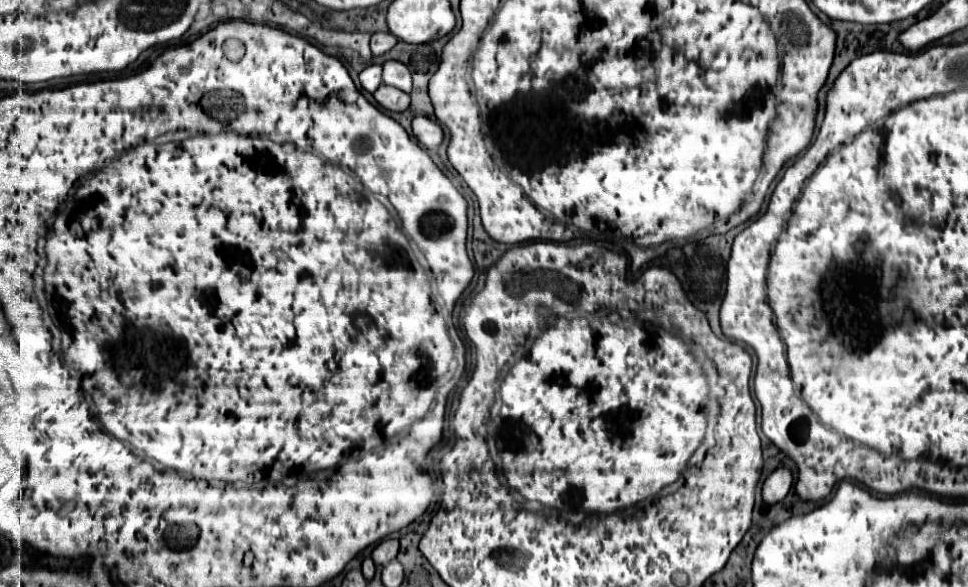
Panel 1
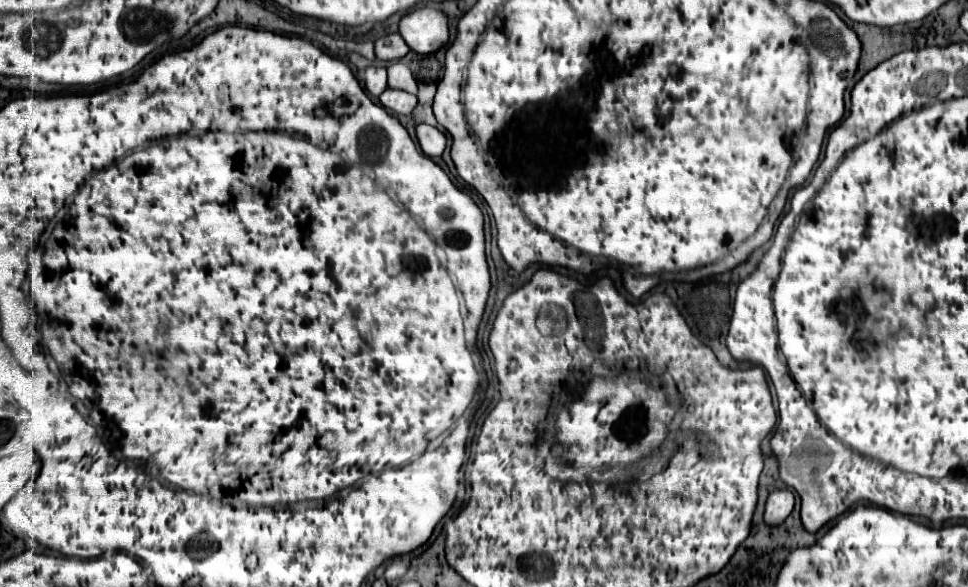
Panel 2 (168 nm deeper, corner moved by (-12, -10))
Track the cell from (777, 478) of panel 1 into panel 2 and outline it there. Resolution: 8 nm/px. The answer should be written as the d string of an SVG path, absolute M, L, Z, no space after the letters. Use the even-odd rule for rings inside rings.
M775 489L769 493L767 505L765 505L765 521L769 525L779 525L787 519L787 515L794 509L795 497L788 489Z

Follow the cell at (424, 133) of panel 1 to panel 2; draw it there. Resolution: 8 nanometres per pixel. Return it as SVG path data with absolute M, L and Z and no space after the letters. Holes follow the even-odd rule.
M417 125L417 141L425 155L439 157L447 147L447 137L431 125Z

